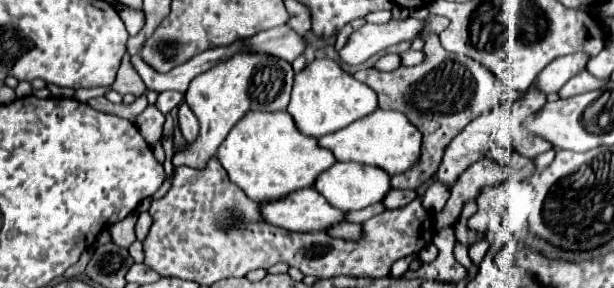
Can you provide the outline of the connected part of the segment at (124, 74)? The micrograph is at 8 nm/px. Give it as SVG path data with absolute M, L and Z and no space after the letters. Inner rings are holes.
M128 51L124 55L124 59L122 59L122 65L120 65L120 71L118 71L116 81L112 83L112 89L118 91L118 93L122 93L122 95L124 93L134 93L136 97L146 91L144 81L140 79L140 75L136 73L136 69L130 63L130 53Z

